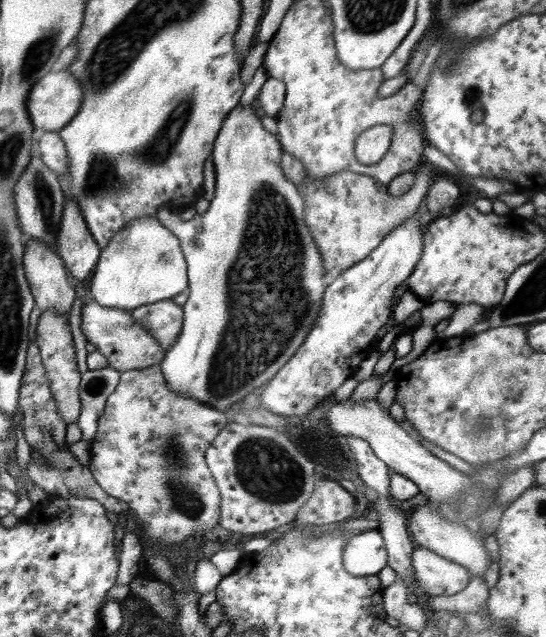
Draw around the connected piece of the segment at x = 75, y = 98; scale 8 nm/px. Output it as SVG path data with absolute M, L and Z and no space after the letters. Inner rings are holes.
M56 68L39 79L32 86L25 103L32 125L37 133L61 130L74 115L79 113L82 96L80 82L71 74L70 69Z

